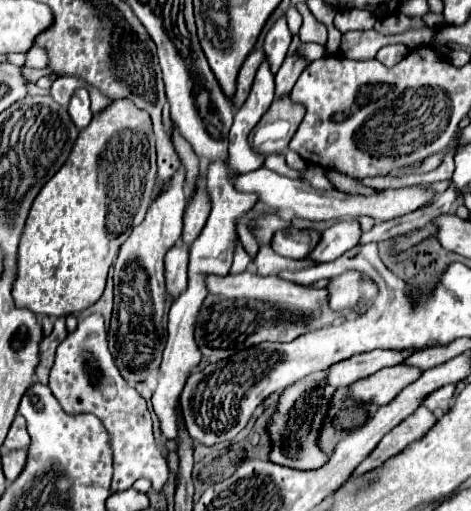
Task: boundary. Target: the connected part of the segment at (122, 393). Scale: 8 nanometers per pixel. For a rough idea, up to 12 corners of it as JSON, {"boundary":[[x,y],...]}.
{"boundary":[[101,315],[57,347],[49,387],[93,413],[113,449],[112,493],[139,477],[160,493],[169,465],[151,413],[121,377]]}

